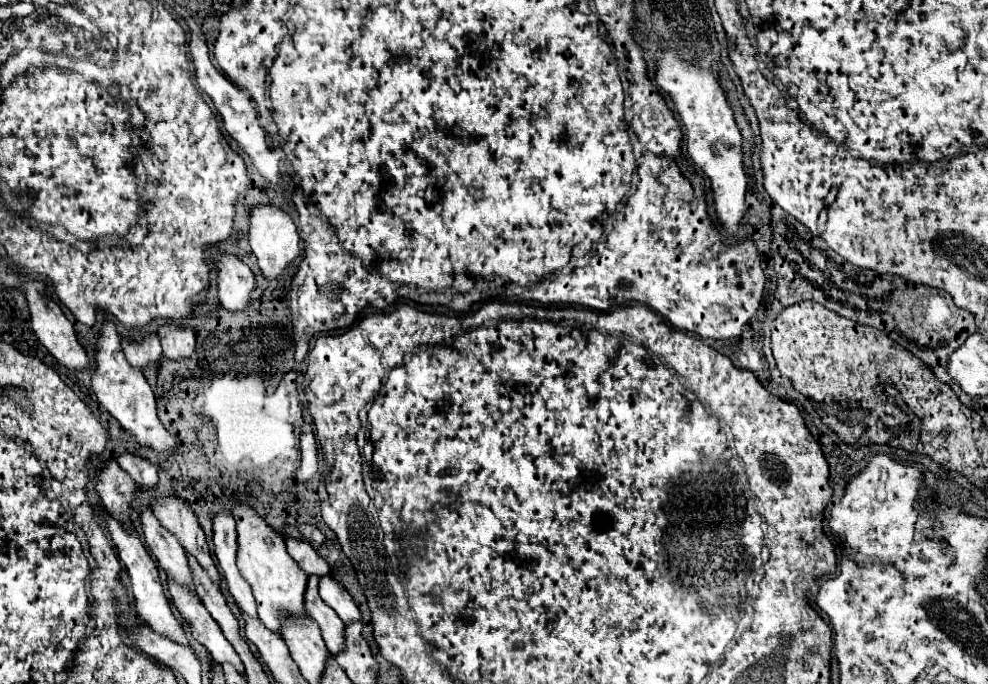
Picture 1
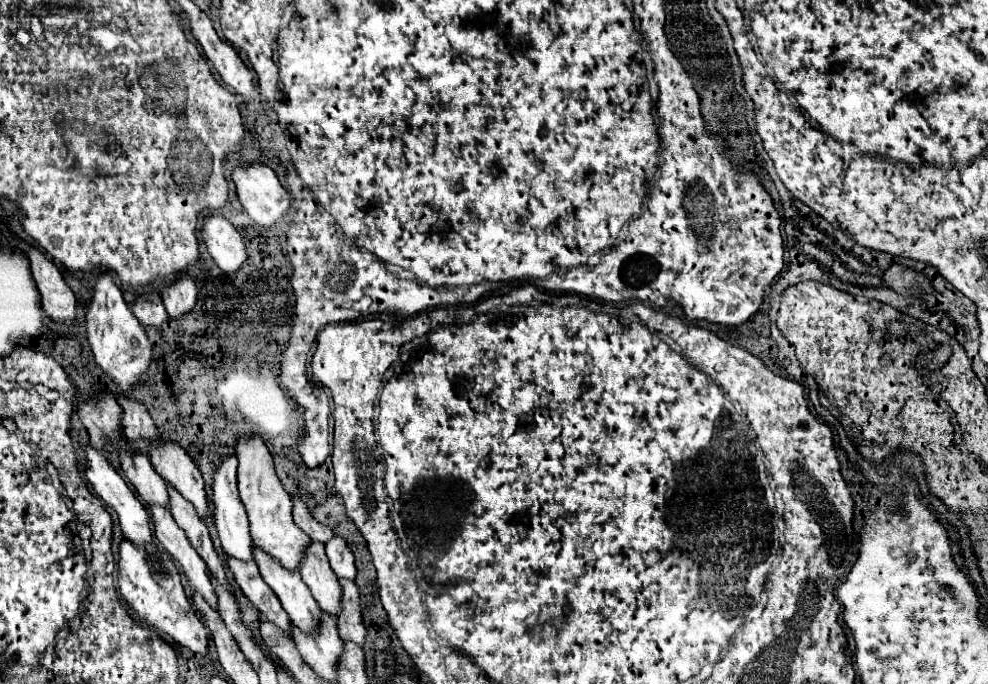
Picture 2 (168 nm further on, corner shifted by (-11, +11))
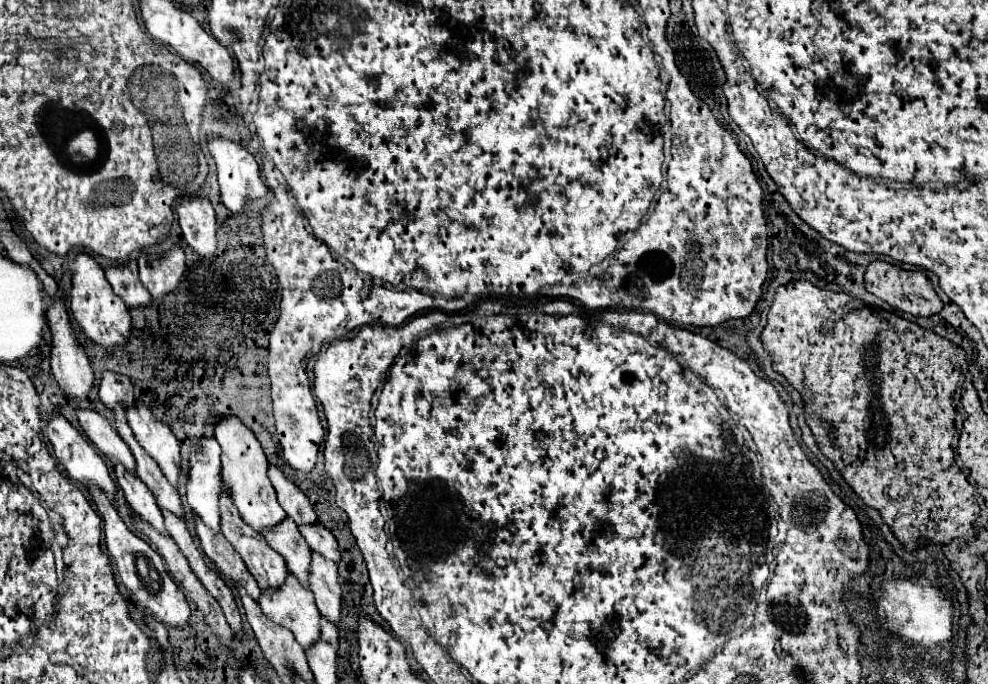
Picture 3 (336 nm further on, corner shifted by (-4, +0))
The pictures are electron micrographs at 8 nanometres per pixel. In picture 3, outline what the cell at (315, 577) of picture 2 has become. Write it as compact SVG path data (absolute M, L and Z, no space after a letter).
M286 517L278 527L274 527L272 531L266 531L264 535L268 545L284 557L288 571L300 581L302 587L310 589L308 579L310 579L312 551L310 547L306 547L306 541L302 539L296 523L290 517Z

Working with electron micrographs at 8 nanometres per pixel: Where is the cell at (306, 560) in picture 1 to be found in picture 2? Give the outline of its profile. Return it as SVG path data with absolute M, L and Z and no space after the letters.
M293 496L293 520L295 520L295 524L297 524L311 540L325 542L325 540L329 540L329 538L333 536L333 530L331 530L329 526L319 524L319 522L311 516L305 500L301 500L299 496Z

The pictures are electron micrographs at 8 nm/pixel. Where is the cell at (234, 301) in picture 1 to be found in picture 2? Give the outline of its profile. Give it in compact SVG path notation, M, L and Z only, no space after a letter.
M215 214L205 216L201 236L211 258L225 274L237 272L245 264L247 260L245 240L227 218Z

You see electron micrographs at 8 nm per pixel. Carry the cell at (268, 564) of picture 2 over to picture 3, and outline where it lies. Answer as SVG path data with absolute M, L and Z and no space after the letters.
M226 489L222 491L222 497L220 497L220 509L222 509L222 535L228 539L228 543L232 547L236 547L236 551L240 553L240 557L244 559L248 571L252 573L252 577L256 579L258 587L262 591L276 591L282 587L282 583L286 583L286 577L288 577L288 569L286 569L286 563L284 559L274 551L270 549L270 545L266 543L266 539L262 535L258 535L254 529L250 529L238 515L236 507L230 503L228 495L226 495Z

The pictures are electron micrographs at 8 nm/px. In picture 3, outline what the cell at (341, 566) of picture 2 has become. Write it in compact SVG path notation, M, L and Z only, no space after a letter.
M302 525L298 527L302 537L306 539L306 543L310 545L312 551L318 551L318 555L322 555L324 559L330 559L334 563L340 563L340 549L338 549L338 541L336 537L324 529L322 525Z

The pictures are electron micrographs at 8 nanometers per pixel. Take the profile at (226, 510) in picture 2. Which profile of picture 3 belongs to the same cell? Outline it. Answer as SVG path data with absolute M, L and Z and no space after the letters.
M200 439L190 449L188 505L210 527L220 533L220 493L222 493L222 461L220 445L214 439Z

